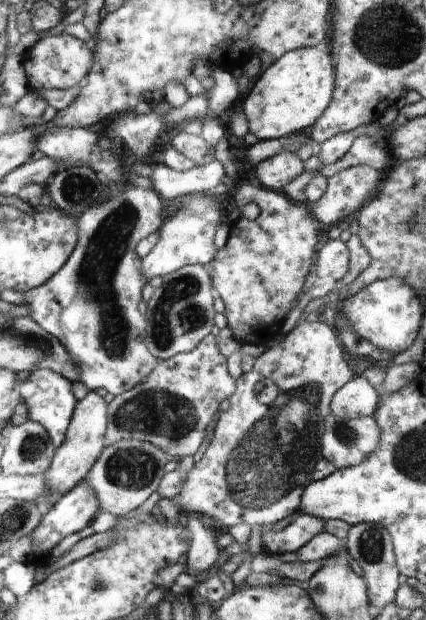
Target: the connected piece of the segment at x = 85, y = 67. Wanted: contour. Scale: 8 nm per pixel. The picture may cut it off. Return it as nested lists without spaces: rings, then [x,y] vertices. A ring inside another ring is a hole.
[[[63,32],[38,39],[36,45],[29,49],[21,62],[28,86],[32,90],[64,90],[84,82],[86,75],[92,70],[93,54],[89,43]]]

